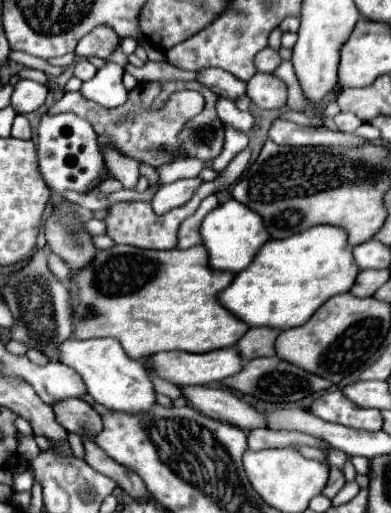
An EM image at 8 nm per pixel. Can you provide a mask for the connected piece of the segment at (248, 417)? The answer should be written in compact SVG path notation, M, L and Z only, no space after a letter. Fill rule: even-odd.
M180 386L182 396L208 418L228 422L242 430L264 428L264 418L256 414L256 408L236 398L228 388L206 388L206 386Z

